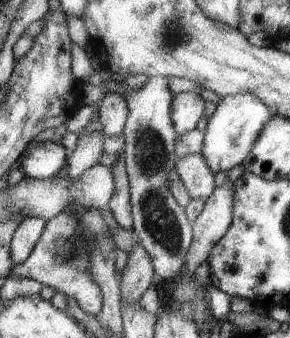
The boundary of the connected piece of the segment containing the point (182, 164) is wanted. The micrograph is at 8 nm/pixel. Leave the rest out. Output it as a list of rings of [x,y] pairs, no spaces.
[[[200,153],[178,160],[177,170],[181,182],[191,199],[209,199],[217,188],[216,174],[205,156]]]

